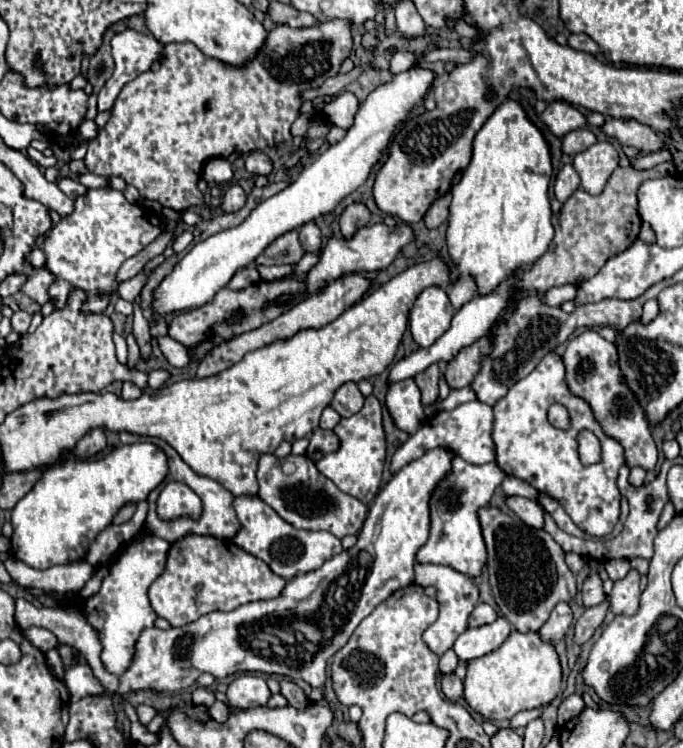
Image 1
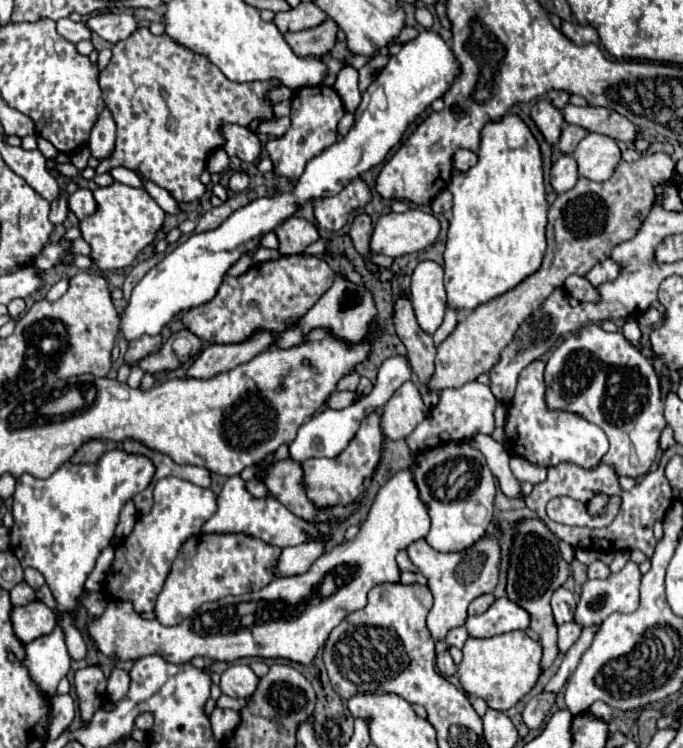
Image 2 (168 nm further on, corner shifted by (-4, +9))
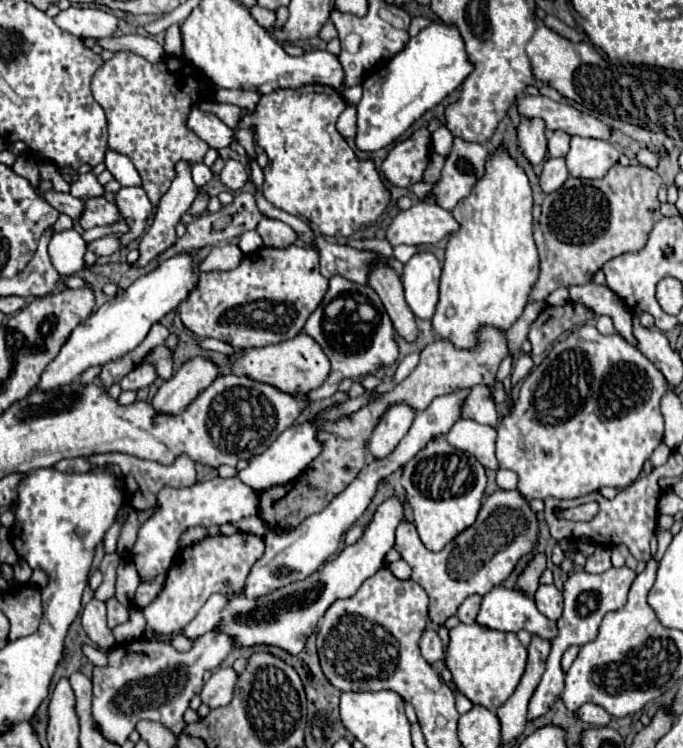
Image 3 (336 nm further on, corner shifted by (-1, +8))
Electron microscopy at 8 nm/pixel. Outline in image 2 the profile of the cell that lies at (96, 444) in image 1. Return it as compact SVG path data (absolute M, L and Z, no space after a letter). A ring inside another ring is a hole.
M91 439L77 449L77 453L71 457L71 461L73 463L93 463L103 455L103 451L105 451L103 441L101 439Z

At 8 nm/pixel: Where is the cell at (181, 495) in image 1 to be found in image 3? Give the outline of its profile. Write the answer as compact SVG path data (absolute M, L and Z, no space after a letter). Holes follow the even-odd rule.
M212 478L208 482L196 482L188 488L170 488L166 486L158 494L158 510L152 514L152 518L140 526L138 540L130 554L132 562L136 564L136 570L140 578L152 578L160 572L166 572L178 552L178 538L188 526L220 526L228 522L238 522L242 518L254 516L258 512L256 506L256 490L240 482L240 478Z

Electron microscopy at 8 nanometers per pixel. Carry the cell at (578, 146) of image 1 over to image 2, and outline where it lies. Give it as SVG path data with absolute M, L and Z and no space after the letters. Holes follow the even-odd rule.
M565 125L563 127L563 133L561 133L561 139L559 139L559 149L563 153L573 153L577 143L587 135L589 131L579 127L579 125Z

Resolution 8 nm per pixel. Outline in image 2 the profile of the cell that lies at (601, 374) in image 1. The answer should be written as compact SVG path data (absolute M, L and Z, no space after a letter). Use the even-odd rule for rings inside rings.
M595 323L581 327L577 333L571 333L553 351L553 355L547 361L547 403L553 409L567 409L567 411L579 413L587 421L601 427L609 439L609 453L607 457L603 457L603 463L613 465L619 475L639 479L649 471L659 449L661 431L665 427L661 387L651 361L643 357L643 353L637 351L623 337L623 333L619 331L607 333Z

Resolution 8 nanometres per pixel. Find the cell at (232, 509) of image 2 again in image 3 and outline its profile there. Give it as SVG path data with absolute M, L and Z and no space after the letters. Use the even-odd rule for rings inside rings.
M252 516L252 518L244 518L244 522L236 522L236 526L244 532L256 534L256 536L264 536L268 532L268 528L264 526L264 522L260 520L260 516Z

